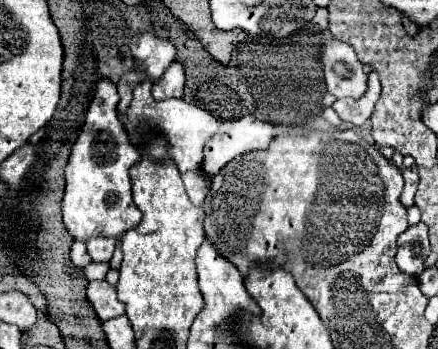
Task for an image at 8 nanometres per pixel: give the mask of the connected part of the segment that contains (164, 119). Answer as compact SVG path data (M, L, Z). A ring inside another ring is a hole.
M147 80L147 82L141 82L141 84L135 86L133 104L129 106L129 120L125 120L123 126L127 128L129 136L135 136L135 128L141 122L147 122L149 126L155 126L163 132L163 136L167 138L167 142L171 146L169 156L175 160L175 164L181 172L187 172L187 170L199 170L201 168L201 162L205 158L203 156L203 146L209 140L209 136L213 136L217 132L217 128L221 124L221 118L215 118L207 110L203 110L199 106L193 106L193 104L181 100L181 98L165 98L165 100L157 102L151 96L149 80Z

